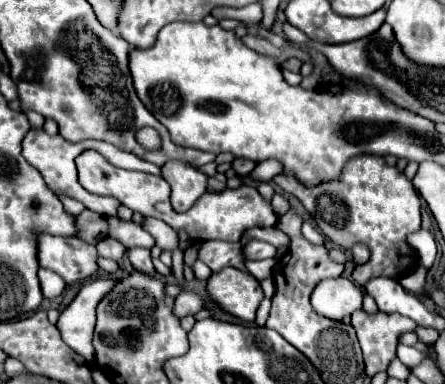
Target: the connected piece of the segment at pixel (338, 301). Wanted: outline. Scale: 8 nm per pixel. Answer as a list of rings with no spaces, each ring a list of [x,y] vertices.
[[[348,278],[322,280],[312,292],[312,306],[318,314],[330,320],[342,320],[362,308],[362,288]]]

